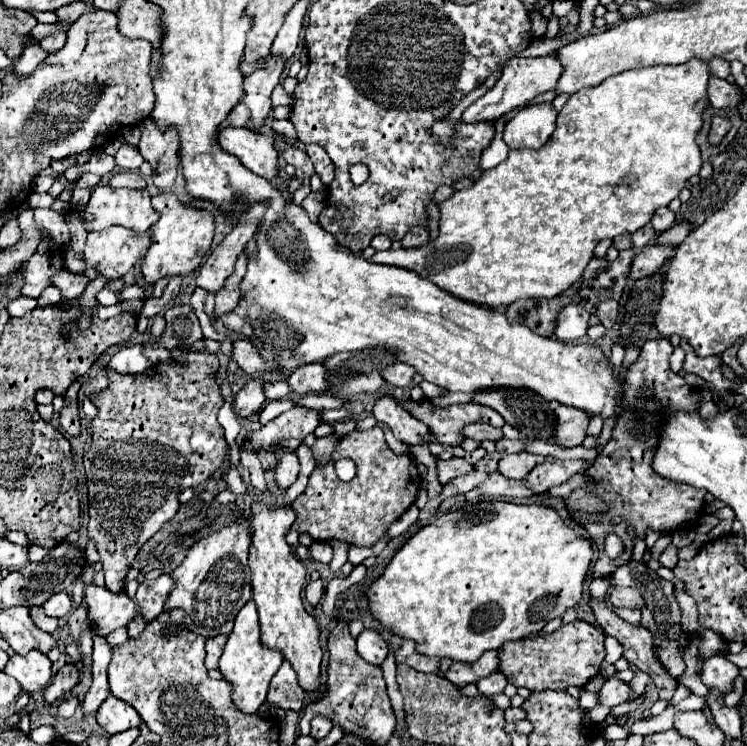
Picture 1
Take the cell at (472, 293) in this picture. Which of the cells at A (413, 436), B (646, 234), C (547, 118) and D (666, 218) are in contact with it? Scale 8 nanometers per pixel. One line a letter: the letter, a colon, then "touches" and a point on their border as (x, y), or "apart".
A: apart
B: touches (640, 227)
C: touches (544, 143)
D: touches (654, 212)

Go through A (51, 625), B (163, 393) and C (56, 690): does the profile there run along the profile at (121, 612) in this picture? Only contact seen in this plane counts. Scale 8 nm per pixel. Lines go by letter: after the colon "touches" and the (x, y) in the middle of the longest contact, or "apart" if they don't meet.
A: apart
B: touches (112, 592)
C: apart

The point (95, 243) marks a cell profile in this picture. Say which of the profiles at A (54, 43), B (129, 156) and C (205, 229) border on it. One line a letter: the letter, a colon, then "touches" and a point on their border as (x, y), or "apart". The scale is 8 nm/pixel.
A: apart
B: apart
C: touches (146, 249)

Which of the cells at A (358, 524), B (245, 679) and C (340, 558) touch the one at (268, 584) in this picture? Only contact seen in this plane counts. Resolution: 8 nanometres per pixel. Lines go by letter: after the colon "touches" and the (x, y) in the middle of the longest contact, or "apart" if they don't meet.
A: touches (294, 514)
B: touches (259, 633)
C: apart

